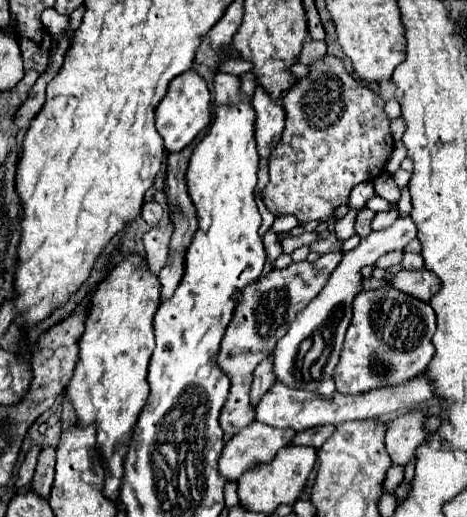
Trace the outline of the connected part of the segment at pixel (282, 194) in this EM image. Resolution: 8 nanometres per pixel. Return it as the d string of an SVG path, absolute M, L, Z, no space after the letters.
M328 55L310 67L310 75L300 79L284 99L286 129L270 155L270 183L262 189L262 201L272 215L294 215L300 225L332 217L336 207L346 205L352 187L382 175L394 149L390 119L384 113L384 101L362 81L348 75L338 57Z

